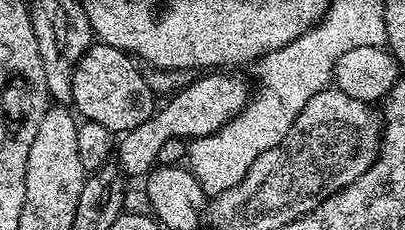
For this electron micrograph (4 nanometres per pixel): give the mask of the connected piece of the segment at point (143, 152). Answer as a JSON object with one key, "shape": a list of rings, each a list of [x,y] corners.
{"shape":[[[213,70],[194,84],[186,83],[176,94],[170,95],[165,105],[158,107],[147,122],[135,126],[135,130],[124,133],[115,144],[115,160],[126,177],[144,178],[157,164],[159,149],[170,138],[186,142],[199,136],[215,134],[232,116],[241,111],[247,100],[241,80],[229,70]]]}

